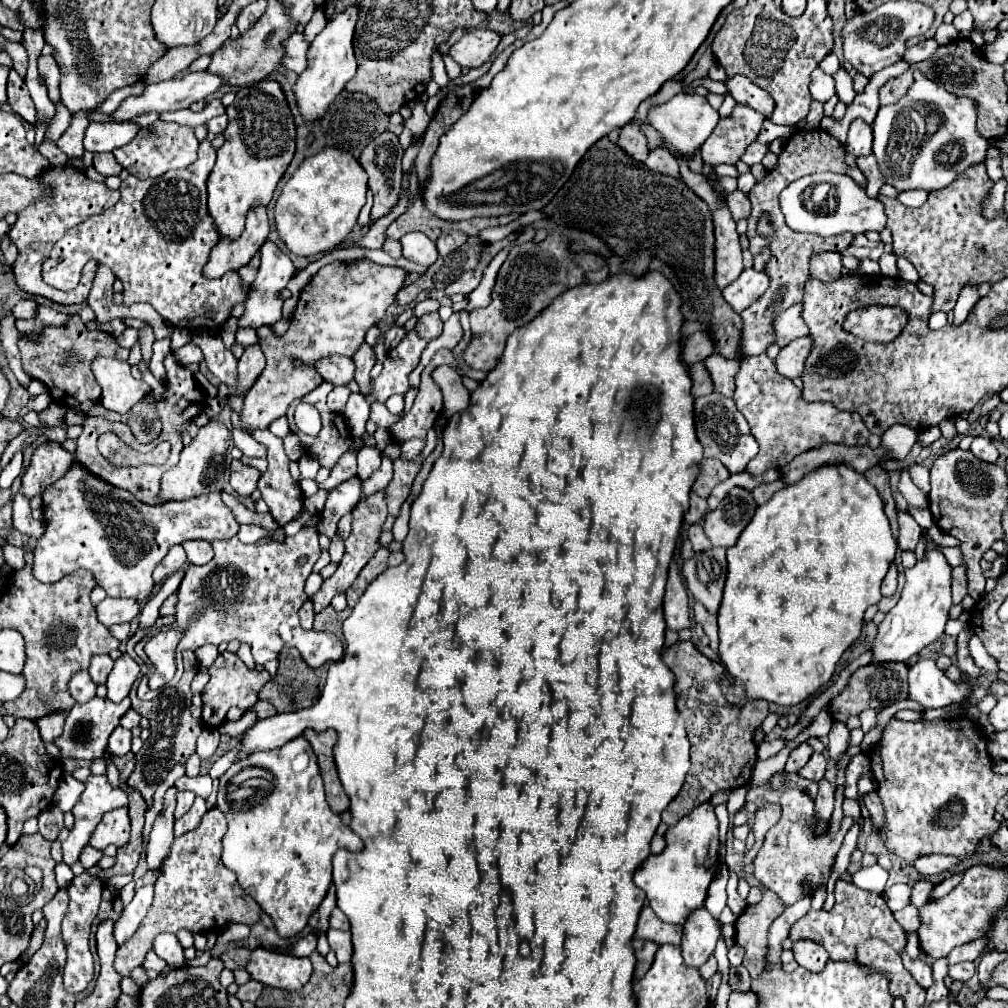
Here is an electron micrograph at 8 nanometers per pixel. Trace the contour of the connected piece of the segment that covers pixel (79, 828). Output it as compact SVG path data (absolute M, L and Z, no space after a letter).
M91 775L89 781L85 783L85 791L81 793L77 805L73 807L75 827L63 841L63 861L67 865L77 863L79 853L89 843L89 835L93 833L93 827L97 827L97 823L101 821L101 815L117 807L127 807L125 791L113 789L105 775L103 777Z

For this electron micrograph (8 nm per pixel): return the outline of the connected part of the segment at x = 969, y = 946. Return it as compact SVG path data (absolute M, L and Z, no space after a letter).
M985 939L969 941L969 943L957 947L957 949L953 949L953 951L949 953L949 957L947 957L947 959L949 959L949 965L959 963L959 961L975 961L975 959L981 955L983 949L985 949Z

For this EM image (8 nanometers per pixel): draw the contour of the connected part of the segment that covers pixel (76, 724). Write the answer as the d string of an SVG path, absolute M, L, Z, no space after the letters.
M95 697L89 703L75 705L65 721L65 731L61 737L55 739L55 745L61 749L61 757L73 757L73 759L97 759L105 755L107 739L111 731L119 725L121 717L131 709L131 699L123 699L121 703L113 703L107 697Z

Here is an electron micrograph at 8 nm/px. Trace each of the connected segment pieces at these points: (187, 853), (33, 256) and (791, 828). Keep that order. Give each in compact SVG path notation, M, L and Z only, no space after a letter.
M213 807L203 815L203 821L195 831L185 833L183 837L173 841L169 855L161 863L163 873L159 873L159 879L155 883L155 899L147 917L141 921L135 935L117 949L115 969L123 977L129 977L131 971L143 963L145 953L153 947L153 939L159 933L177 933L179 929L187 929L193 935L209 933L213 929L213 919L217 933L223 933L233 923L255 925L257 921L261 921L263 911L257 901L245 895L235 875L221 863L221 839L225 833L225 815L221 815L221 811Z
M51 167L49 171L45 171L41 175L41 179L51 185L55 191L53 191L53 197L45 199L43 203L33 203L29 205L25 211L21 211L17 223L11 227L9 231L9 239L17 245L19 249L19 255L13 263L13 273L15 273L15 281L17 285L31 293L31 295L41 295L41 297L47 297L55 303L61 303L61 305L73 305L73 303L83 303L93 287L93 279L95 279L95 271L97 271L97 263L87 263L85 265L85 271L81 275L81 283L77 289L73 291L59 291L51 285L47 285L43 281L43 275L41 275L41 267L45 263L45 259L49 259L49 253L53 249L53 245L71 229L75 227L77 223L83 223L87 217L91 215L99 215L111 207L115 207L115 203L119 201L121 193L119 191L113 191L113 189L107 189L103 183L97 183L93 179L89 179L85 173L79 173L71 167Z
M785 789L781 793L779 805L781 819L775 827L769 829L763 847L755 857L755 877L761 881L761 887L775 891L785 905L793 905L797 899L801 899L801 883L805 879L813 879L813 889L827 881L843 837L853 827L855 819L843 817L841 829L835 837L825 833L821 839L813 839L813 799L799 789Z

